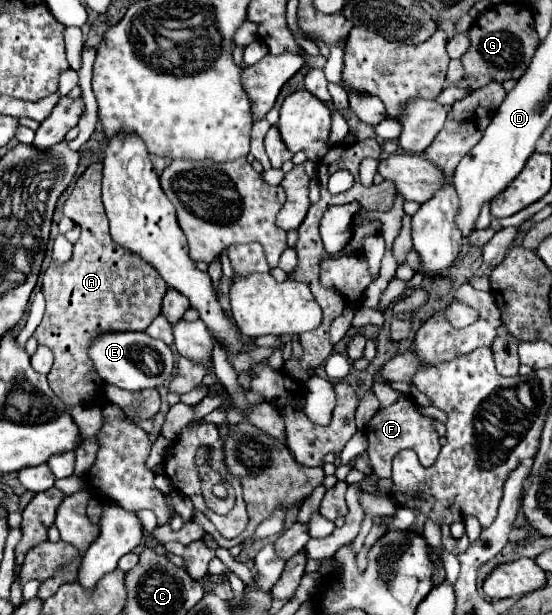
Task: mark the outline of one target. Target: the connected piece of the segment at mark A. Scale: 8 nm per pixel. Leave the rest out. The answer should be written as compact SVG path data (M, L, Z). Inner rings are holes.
M101 162L91 164L69 194L63 214L81 226L81 236L73 244L71 260L61 268L51 264L41 280L47 310L35 336L39 344L49 346L55 354L55 364L47 378L51 390L67 408L77 404L91 406L103 396L105 384L87 356L91 340L109 330L145 330L161 314L161 302L167 292L165 280L155 274L151 264L111 240L109 220L101 202L101 172Z

